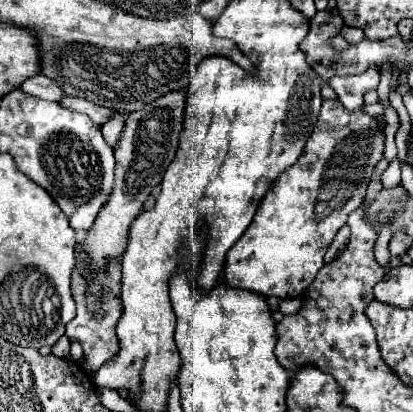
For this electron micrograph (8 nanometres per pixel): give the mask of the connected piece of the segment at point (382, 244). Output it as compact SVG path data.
M384 227L376 239L376 247L374 247L374 255L376 255L376 261L382 265L382 267L390 267L390 251L388 251L388 241L390 241L390 227Z

